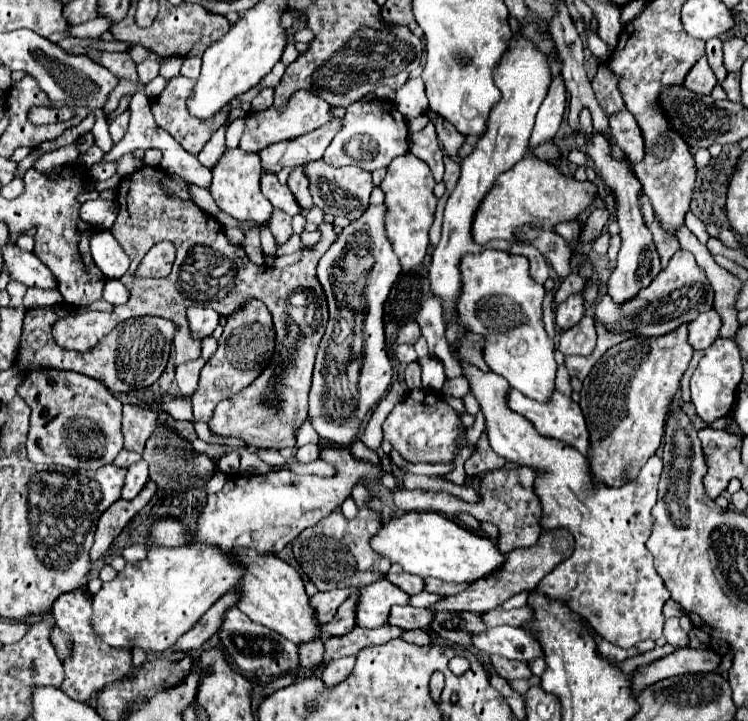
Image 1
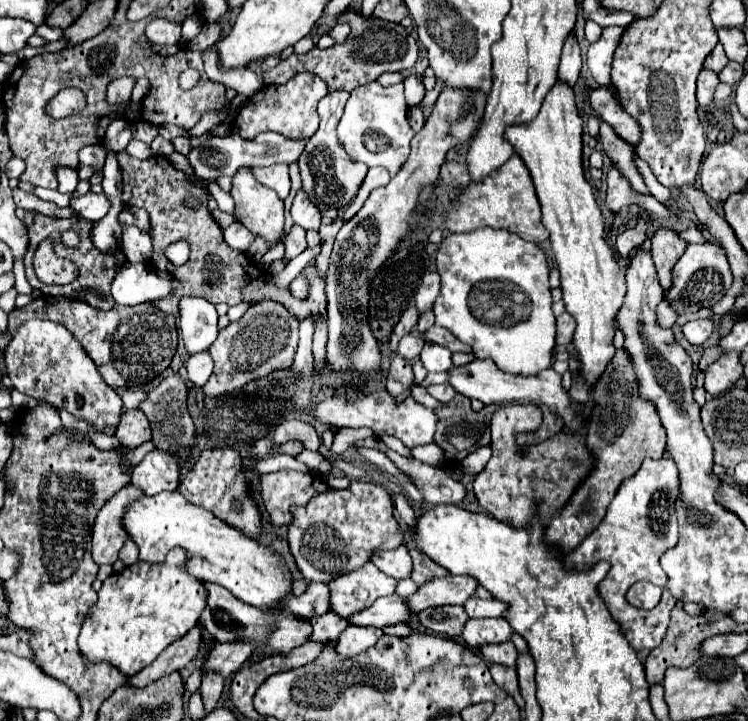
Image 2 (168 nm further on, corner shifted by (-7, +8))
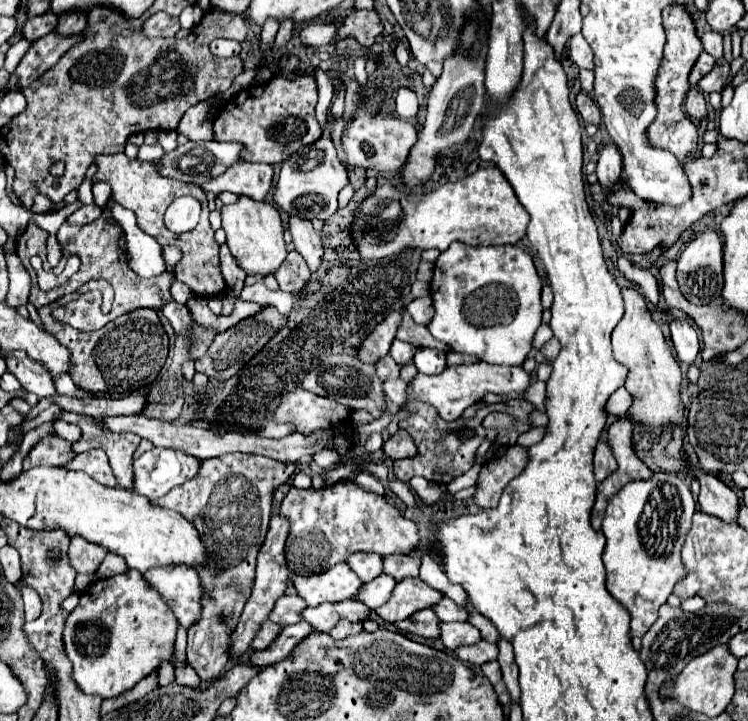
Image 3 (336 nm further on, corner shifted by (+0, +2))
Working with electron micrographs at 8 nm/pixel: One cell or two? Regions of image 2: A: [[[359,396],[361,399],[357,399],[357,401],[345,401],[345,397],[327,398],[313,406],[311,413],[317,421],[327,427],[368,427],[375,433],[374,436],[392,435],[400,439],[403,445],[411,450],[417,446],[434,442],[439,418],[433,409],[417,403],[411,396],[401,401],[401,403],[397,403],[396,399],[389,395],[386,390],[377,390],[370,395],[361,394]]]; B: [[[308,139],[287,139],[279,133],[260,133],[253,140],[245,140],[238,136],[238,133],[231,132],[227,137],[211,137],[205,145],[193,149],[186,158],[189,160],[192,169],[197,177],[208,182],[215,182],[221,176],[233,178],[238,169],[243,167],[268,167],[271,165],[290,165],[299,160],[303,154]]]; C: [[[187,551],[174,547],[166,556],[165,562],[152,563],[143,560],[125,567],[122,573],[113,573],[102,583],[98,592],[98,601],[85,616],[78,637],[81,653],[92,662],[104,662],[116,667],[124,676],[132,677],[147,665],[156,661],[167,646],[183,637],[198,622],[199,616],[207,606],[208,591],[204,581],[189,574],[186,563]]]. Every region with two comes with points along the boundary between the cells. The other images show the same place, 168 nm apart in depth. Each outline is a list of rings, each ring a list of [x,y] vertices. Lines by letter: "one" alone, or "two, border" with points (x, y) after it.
A: one
B: one
C: one

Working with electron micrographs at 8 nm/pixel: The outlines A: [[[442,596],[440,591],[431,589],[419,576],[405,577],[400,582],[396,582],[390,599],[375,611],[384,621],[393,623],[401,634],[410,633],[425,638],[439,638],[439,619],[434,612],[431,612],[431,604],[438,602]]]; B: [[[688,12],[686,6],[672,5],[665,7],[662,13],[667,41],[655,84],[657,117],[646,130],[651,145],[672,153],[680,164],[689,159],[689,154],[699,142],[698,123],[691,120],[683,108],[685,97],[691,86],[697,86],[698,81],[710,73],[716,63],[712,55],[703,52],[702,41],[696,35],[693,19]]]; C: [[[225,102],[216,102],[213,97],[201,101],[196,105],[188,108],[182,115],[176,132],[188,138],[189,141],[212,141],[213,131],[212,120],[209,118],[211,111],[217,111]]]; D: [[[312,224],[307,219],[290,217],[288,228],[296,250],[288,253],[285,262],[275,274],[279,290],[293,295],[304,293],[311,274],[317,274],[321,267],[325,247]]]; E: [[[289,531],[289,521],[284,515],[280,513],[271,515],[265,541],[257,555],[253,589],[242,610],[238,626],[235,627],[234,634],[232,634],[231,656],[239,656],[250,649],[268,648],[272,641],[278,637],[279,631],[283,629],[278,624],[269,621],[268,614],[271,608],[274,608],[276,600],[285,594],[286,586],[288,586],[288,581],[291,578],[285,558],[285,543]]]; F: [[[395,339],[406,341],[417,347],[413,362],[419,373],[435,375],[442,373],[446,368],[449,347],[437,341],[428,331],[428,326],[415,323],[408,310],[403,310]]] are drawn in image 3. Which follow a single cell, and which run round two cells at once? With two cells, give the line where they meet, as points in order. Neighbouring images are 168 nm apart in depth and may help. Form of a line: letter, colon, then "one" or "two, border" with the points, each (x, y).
A: two, border (430, 608), (421, 608), (410, 616), (393, 623)
B: two, border (703, 52), (693, 62), (687, 77), (690, 86)
C: one
D: two, border (297, 250), (305, 262), (311, 273)
E: two, border (267, 620), (255, 632), (249, 642), (250, 648)
F: two, border (417, 347), (429, 346), (446, 352)

